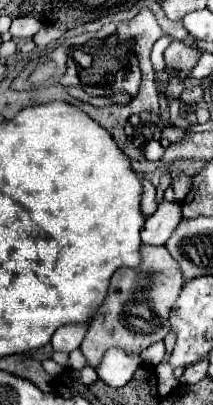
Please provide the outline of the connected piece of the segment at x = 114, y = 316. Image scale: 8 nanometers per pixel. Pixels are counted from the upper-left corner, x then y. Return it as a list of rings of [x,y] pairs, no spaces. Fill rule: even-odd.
[[[140,244],[140,258],[140,268],[120,268],[110,280],[108,296],[104,298],[104,304],[100,306],[100,312],[90,324],[80,346],[90,366],[96,366],[104,352],[112,346],[122,348],[130,356],[140,356],[142,350],[158,340],[164,340],[170,332],[168,314],[184,286],[182,272],[166,246]]]

